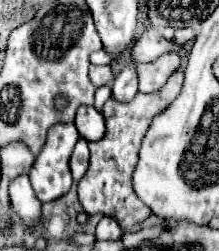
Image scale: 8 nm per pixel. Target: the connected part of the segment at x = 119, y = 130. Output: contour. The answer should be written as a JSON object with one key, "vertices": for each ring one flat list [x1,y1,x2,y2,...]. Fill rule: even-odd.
{"vertices":[[184,67,174,71,174,75,170,75,170,79,164,83,162,89,148,93,148,95,138,93,128,105,114,105,114,99,108,99,102,109,108,121,106,133,104,133,104,117,94,105,82,105,76,111,74,125,80,137,84,137,86,141,92,141,90,143,90,167,78,183,78,199,88,215,102,213,102,215,114,217,122,229,130,229,132,225,144,221,150,215,150,209,134,195,132,171,136,167,140,143,146,135,150,119,158,115,160,111,164,111,178,97,182,83,184,83]]}

